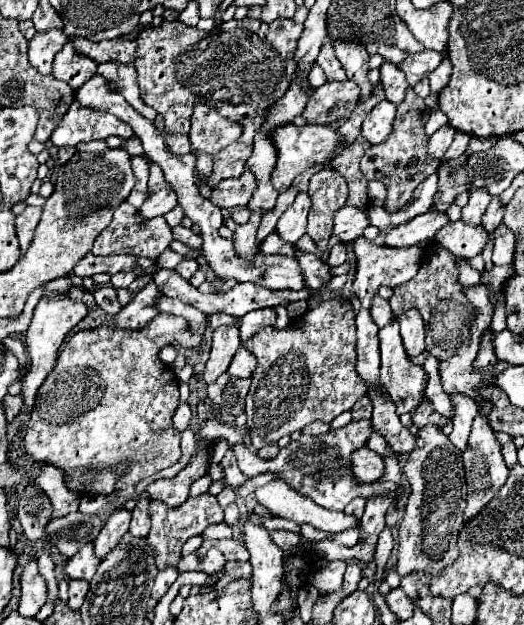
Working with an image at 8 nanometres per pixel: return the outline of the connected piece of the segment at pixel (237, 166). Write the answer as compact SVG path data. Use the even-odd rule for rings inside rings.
M231 19L223 23L223 27L215 27L211 31L201 31L197 27L187 27L181 21L163 21L159 27L145 27L137 35L137 55L135 55L135 69L141 99L153 107L165 121L165 129L169 133L189 133L189 117L193 113L195 103L203 103L215 107L223 117L245 125L245 133L237 143L231 143L223 151L215 155L213 161L213 175L209 185L215 187L221 179L239 177L243 173L243 165L247 163L249 155L253 153L253 137L263 125L269 107L279 101L291 81L297 79L297 63L295 63L295 43L303 33L303 25L295 23L293 19L275 19L271 23L263 23L259 19Z

